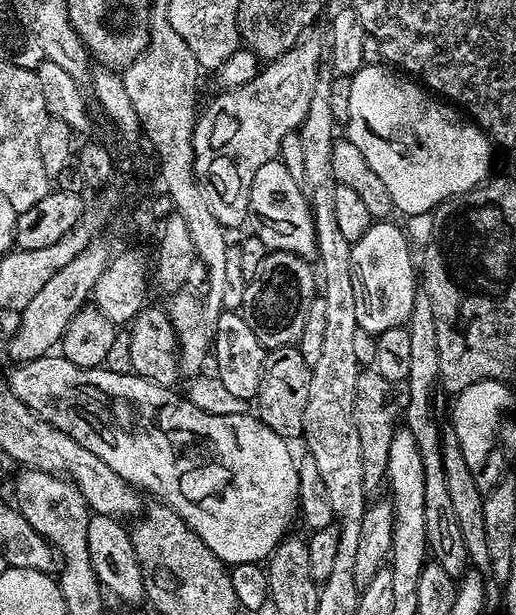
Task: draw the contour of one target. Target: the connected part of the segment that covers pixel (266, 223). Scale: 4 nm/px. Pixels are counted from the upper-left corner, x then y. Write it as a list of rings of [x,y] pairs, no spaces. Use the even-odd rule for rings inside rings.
[[[282,161],[261,164],[257,176],[253,176],[249,222],[255,225],[254,237],[260,238],[271,250],[284,250],[306,259],[316,253],[315,218],[311,215],[311,204],[291,167]]]

